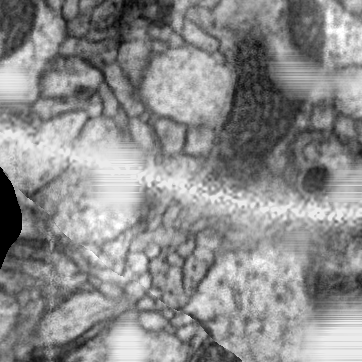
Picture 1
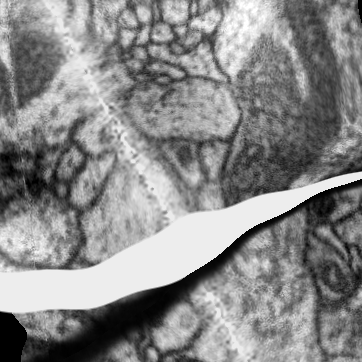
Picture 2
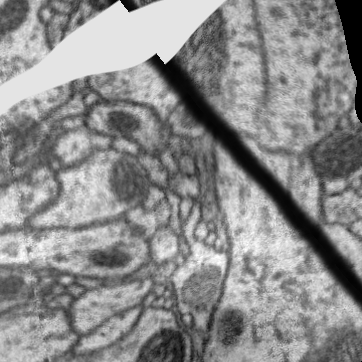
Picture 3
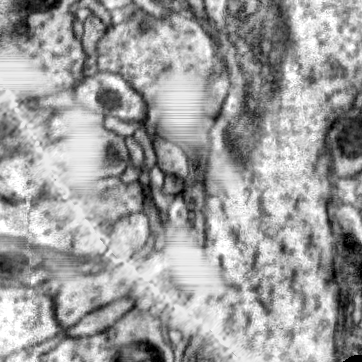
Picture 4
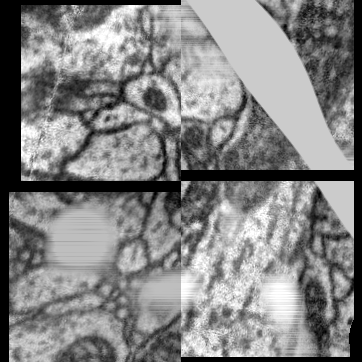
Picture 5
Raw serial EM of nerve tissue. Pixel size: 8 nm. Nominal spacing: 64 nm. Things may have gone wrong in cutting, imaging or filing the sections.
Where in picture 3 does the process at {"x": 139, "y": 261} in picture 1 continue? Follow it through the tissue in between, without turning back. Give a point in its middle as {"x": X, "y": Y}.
{"x": 164, "y": 247}

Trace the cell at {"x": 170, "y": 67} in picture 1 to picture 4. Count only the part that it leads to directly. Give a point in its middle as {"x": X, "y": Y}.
{"x": 169, "y": 60}

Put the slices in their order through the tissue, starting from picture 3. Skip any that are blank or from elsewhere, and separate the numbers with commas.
3, 4, 5, 2, 1

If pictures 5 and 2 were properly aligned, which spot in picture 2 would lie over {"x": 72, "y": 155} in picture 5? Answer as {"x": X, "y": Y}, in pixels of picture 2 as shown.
{"x": 67, "y": 240}

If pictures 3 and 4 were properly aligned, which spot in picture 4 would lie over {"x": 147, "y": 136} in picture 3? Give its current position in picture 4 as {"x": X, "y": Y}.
{"x": 139, "y": 124}

